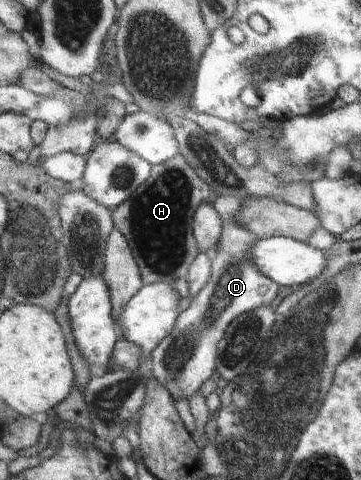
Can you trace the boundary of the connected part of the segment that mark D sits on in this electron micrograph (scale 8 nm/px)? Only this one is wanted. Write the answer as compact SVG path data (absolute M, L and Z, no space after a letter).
M218 196L214 209L223 219L223 230L217 248L211 257L211 272L203 288L192 297L190 306L181 311L174 329L151 351L153 379L171 393L173 401L188 399L202 383L216 376L217 345L224 337L228 324L237 316L260 306L268 306L278 295L278 284L266 277L253 264L250 251L260 239L235 216L241 211L246 196Z

